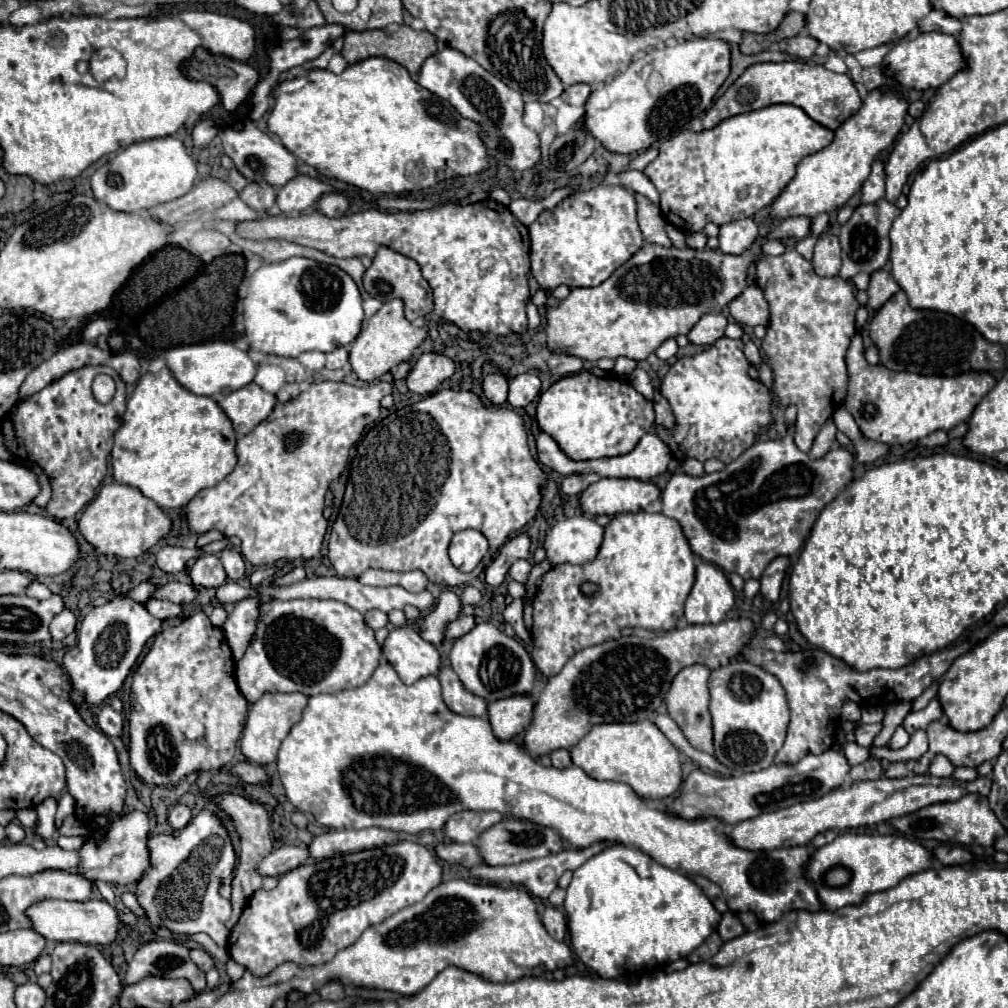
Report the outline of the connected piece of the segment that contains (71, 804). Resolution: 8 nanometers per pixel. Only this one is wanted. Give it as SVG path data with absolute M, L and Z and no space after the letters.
M64 792L60 798L58 798L58 812L56 812L56 827L59 828L62 825L62 820L70 814L76 812L76 800Z

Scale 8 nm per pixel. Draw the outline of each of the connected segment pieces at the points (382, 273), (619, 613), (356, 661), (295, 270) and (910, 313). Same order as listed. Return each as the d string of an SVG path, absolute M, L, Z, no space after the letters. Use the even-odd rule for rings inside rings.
M388 246L378 248L378 252L372 260L372 266L364 274L364 290L380 302L390 302L394 298L402 298L408 320L414 320L418 316L426 316L434 310L432 292L430 292L430 286L428 286L428 282L424 280L422 272L420 272L420 266L412 258L392 250Z
M616 514L604 528L604 540L592 562L586 564L560 564L544 574L534 600L534 626L532 626L532 660L536 668L546 676L556 676L562 666L582 648L602 644L606 640L620 638L622 628L646 628L646 630L672 630L682 616L686 596L694 586L696 556L690 550L682 528L674 518L664 514ZM584 582L596 584L594 594L584 594L580 588Z
M270 600L270 602L264 602L262 604L262 610L260 610L260 622L258 622L258 628L256 628L256 634L252 638L252 642L248 644L244 656L236 662L236 682L238 682L238 688L240 692L244 694L244 698L252 704L256 702L264 692L302 692L306 696L314 696L314 694L320 694L320 692L342 692L346 688L356 688L356 686L362 686L374 672L374 668L378 666L380 662L380 654L382 654L382 648L378 646L378 642L374 640L374 630L366 626L362 614L338 600Z
M300 256L270 263L276 264L254 270L244 300L246 338L252 350L296 358L306 350L332 352L350 344L360 334L364 320L362 294L350 274L338 266ZM282 310L296 310L296 318L288 318Z
M904 290L894 294L870 322L872 342L880 350L880 364L890 370L954 376L964 370L996 372L1004 366L1004 348L988 342L972 324L936 310L910 308Z

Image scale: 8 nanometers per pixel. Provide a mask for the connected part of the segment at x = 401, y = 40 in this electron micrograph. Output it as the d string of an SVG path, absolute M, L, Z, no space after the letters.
M402 24L402 26L396 26L396 28L386 28L386 30L370 30L370 32L346 32L344 34L344 48L342 48L342 56L346 58L348 64L354 64L354 62L360 62L364 58L370 58L370 56L384 56L384 58L390 58L398 64L402 64L412 76L418 74L422 62L432 56L436 52L436 40L430 32L422 30L422 32L416 32L412 30L410 26Z

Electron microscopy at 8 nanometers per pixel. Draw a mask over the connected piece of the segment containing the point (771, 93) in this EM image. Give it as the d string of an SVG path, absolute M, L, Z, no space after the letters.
M794 60L778 62L778 64L766 62L766 64L752 64L704 114L702 124L704 124L704 130L710 130L726 118L760 110L780 102L800 106L812 120L816 120L818 124L830 130L836 130L862 106L858 90L848 74L836 74L826 70L820 64L806 64L806 62L794 62Z

